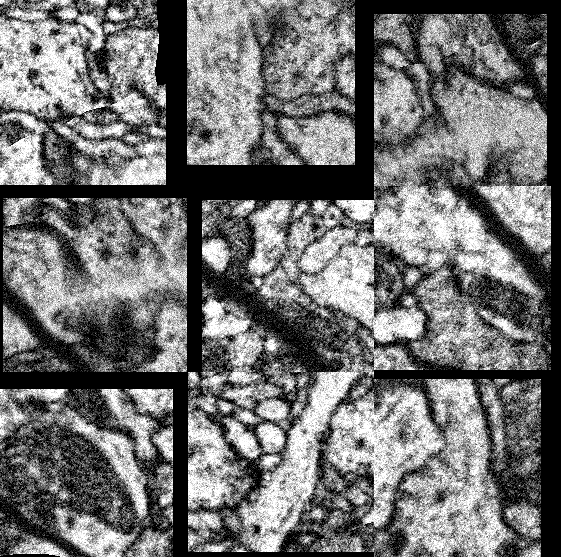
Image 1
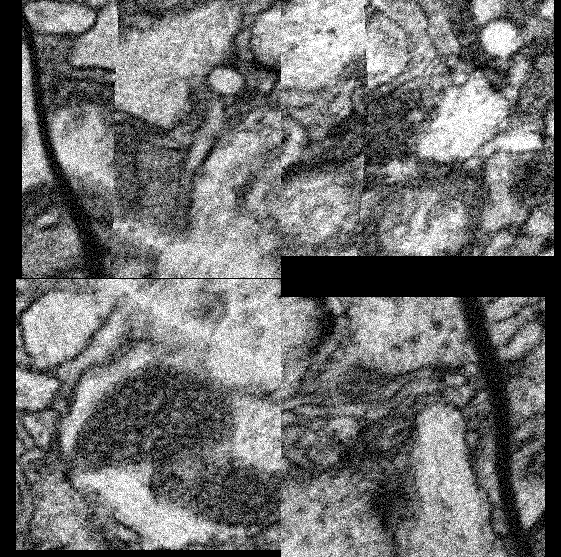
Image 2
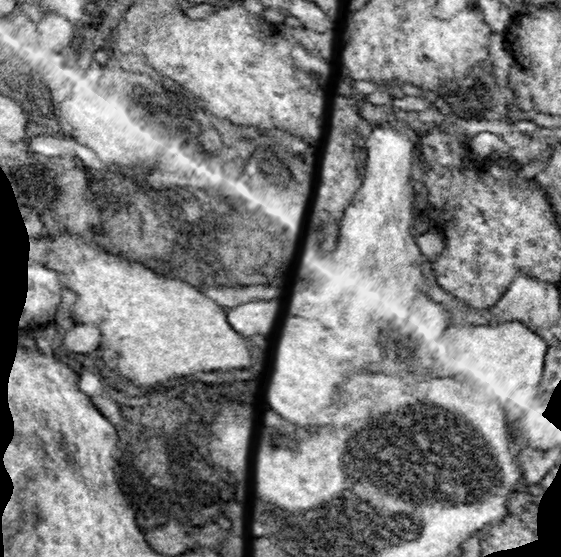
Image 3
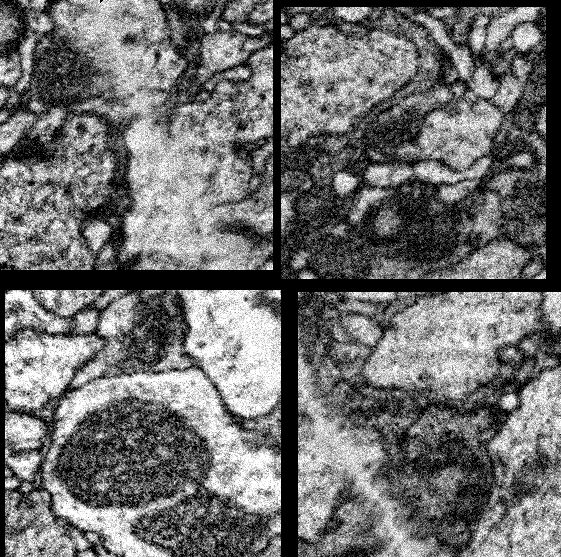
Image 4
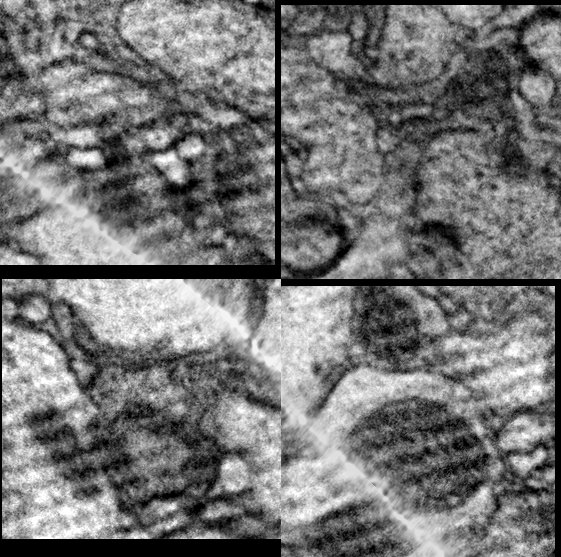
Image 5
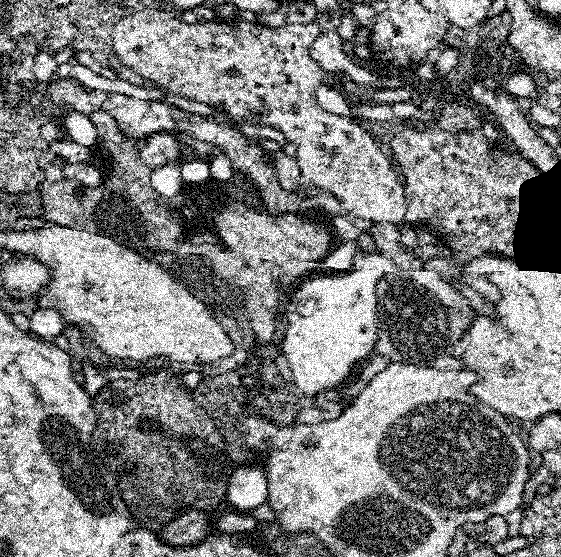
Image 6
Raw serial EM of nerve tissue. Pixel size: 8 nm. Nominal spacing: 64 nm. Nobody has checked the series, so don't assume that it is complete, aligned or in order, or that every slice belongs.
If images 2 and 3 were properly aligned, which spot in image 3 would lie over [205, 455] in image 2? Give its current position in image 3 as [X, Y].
[369, 492]

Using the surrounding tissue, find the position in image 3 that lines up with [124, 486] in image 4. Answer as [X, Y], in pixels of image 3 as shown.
[429, 488]

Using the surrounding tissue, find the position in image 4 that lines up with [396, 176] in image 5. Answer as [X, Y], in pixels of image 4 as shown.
[149, 156]

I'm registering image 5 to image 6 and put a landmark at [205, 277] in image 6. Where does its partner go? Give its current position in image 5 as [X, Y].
[171, 260]

